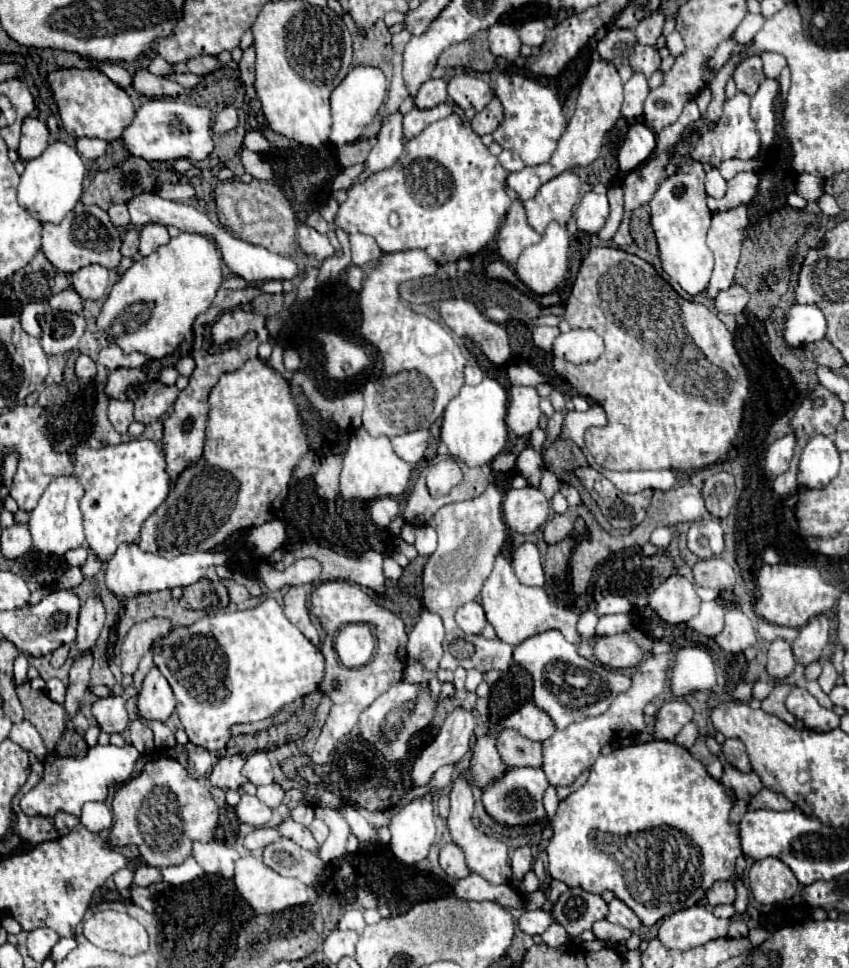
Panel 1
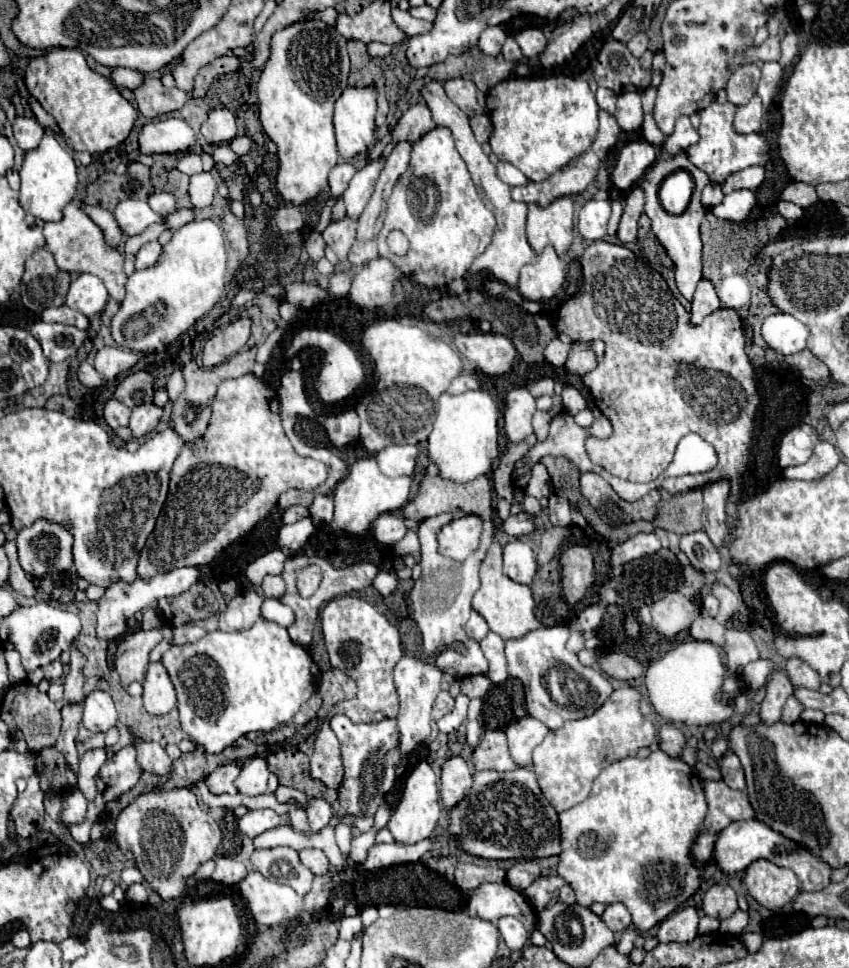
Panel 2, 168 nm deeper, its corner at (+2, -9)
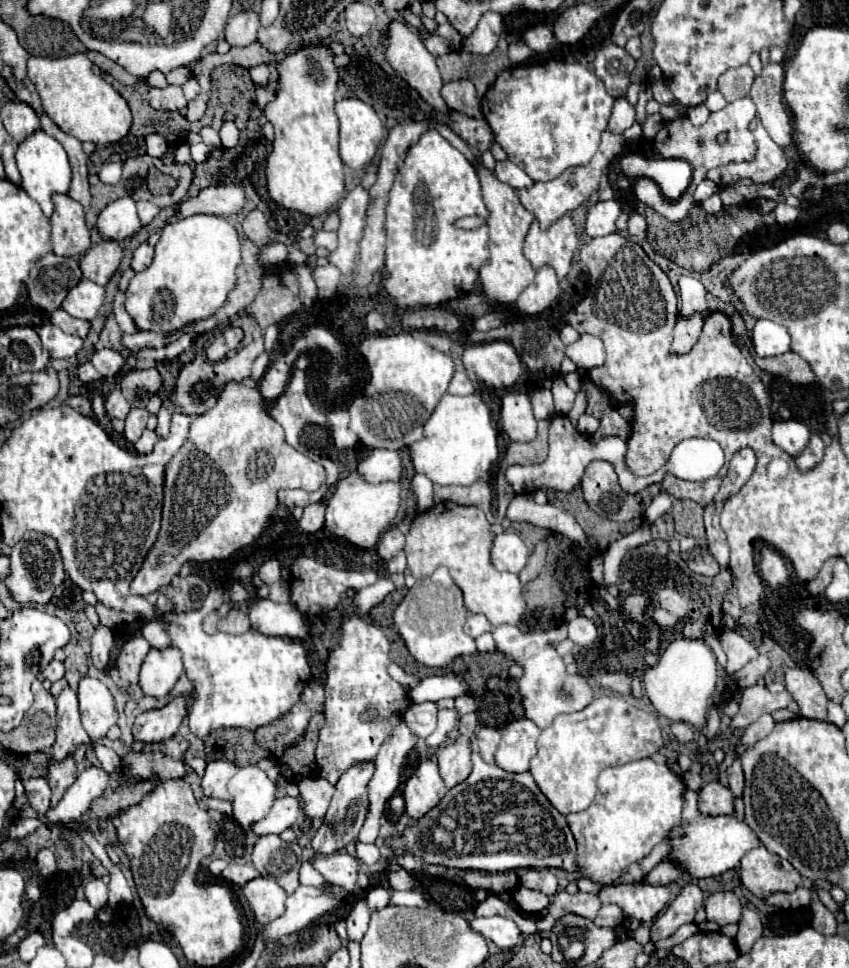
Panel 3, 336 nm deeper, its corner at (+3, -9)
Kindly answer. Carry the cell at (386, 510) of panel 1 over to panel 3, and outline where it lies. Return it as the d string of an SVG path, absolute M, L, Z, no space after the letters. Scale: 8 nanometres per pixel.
M391 527L383 533L383 537L379 539L377 543L377 553L383 561L389 561L397 551L401 551L405 545L405 535L397 529L397 527Z

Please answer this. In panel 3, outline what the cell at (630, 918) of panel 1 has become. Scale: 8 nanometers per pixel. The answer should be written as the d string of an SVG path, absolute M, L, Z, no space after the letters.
M601 905L597 917L593 919L593 923L599 927L617 927L623 921L625 921L625 915L619 909L619 905Z

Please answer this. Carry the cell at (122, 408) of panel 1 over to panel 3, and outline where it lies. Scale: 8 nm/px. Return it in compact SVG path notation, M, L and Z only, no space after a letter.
M115 387L113 393L105 399L105 409L107 409L107 415L111 419L125 419L127 413L129 413L129 409L131 409L131 405L125 401L121 389Z

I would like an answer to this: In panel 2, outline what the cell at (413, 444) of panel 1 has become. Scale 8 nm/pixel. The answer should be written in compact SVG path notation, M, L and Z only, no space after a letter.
M390 445L376 453L376 461L386 477L402 477L412 475L416 455L418 455L416 445Z

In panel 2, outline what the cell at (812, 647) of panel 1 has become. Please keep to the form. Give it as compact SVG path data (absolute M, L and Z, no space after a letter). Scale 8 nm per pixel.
M790 657L788 659L788 663L786 663L786 675L788 675L788 679L790 679L790 683L794 685L794 687L806 687L806 689L818 689L820 687L820 677L818 677L818 673L812 669L812 667L808 667L802 659L798 659L798 657Z

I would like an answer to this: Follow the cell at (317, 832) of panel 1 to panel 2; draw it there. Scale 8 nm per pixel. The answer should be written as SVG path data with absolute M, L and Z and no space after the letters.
M310 797L308 803L304 805L304 811L308 815L312 833L318 833L320 829L324 829L332 819L332 805L322 797Z

